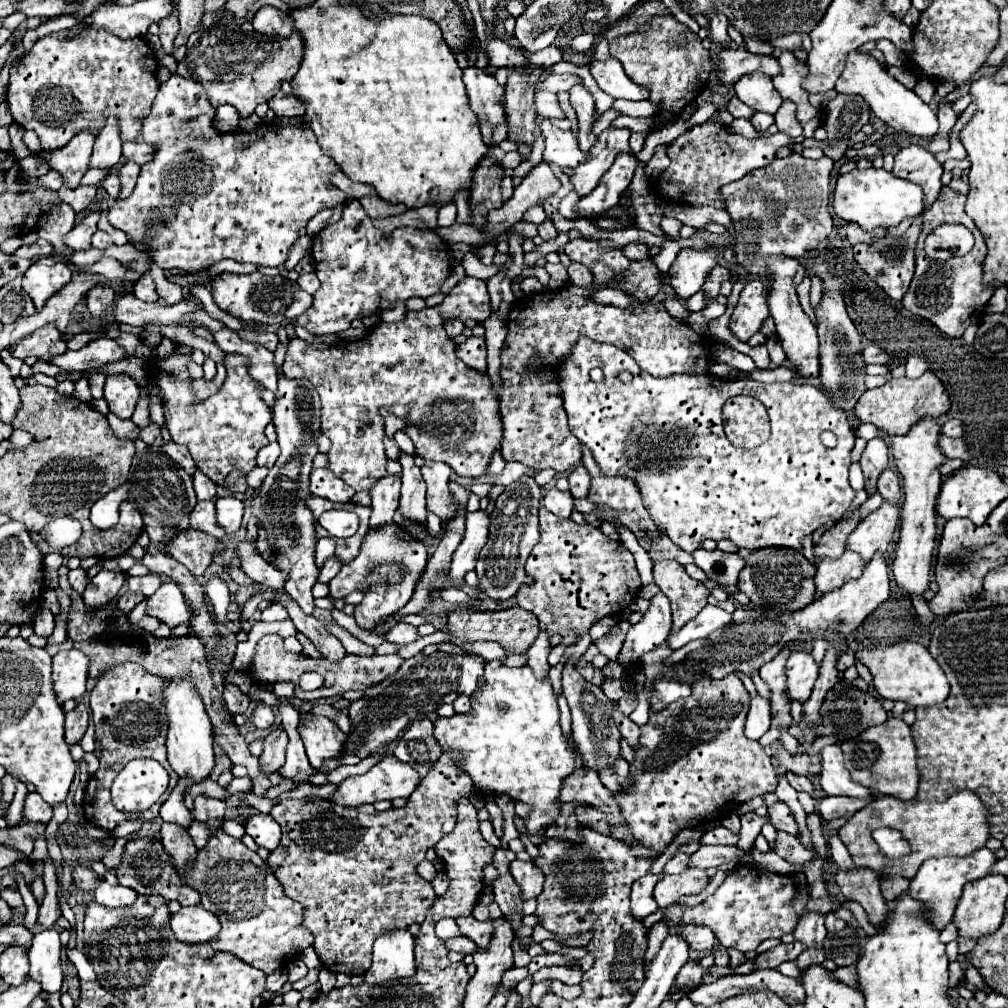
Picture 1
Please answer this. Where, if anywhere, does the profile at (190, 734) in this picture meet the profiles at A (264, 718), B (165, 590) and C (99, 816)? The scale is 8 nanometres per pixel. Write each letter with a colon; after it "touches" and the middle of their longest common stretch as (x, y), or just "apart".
A: apart
B: apart
C: touches (167, 732)

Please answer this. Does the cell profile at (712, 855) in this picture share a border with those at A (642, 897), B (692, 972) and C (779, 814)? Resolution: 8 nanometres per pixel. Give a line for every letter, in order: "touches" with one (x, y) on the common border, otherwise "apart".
A: apart
B: apart
C: apart

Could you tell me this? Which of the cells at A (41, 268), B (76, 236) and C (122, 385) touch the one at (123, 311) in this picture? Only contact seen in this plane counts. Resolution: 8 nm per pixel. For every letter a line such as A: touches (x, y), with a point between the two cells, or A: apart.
A: apart
B: apart
C: apart

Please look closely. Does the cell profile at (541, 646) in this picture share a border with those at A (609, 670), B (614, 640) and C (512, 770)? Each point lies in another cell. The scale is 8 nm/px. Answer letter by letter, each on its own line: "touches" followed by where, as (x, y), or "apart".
A: apart
B: apart
C: touches (535, 674)

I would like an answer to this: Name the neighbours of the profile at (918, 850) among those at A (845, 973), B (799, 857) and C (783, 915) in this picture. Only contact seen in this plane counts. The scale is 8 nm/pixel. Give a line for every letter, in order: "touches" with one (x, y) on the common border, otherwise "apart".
A: apart
B: apart
C: apart

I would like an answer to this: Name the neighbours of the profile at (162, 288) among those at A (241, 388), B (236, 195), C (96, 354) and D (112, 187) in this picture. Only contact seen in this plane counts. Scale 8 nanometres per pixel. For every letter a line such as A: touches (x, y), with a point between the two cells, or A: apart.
A: apart
B: touches (159, 266)
C: apart
D: apart

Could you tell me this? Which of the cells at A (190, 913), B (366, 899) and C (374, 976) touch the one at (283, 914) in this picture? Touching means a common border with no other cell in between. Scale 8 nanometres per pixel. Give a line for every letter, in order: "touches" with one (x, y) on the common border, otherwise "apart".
A: touches (217, 919)
B: touches (294, 900)
C: apart

